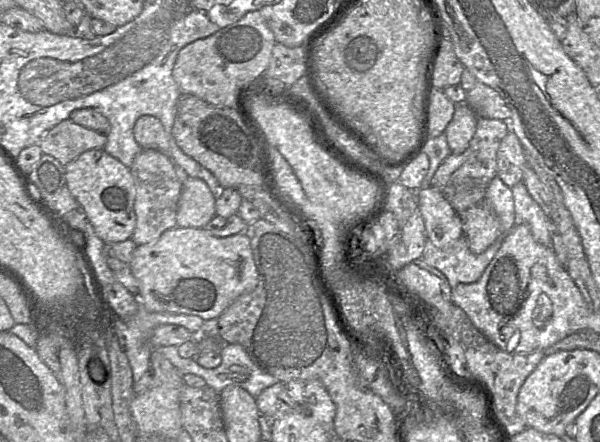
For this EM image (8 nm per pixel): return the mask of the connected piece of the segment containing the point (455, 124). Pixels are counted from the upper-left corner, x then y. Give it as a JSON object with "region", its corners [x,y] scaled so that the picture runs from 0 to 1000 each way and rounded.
{"region":[[[777,233],[758,238],[755,265],[738,301],[753,348],[768,348],[780,335],[792,301],[797,262]]]}

